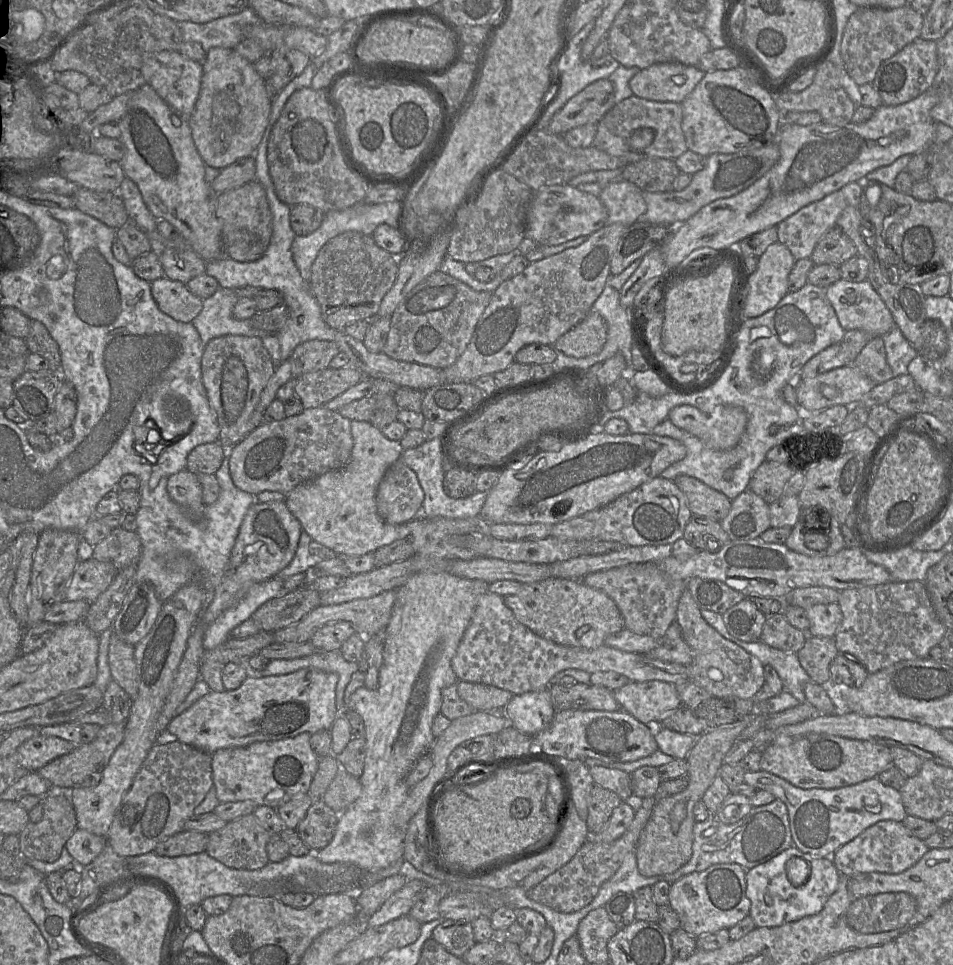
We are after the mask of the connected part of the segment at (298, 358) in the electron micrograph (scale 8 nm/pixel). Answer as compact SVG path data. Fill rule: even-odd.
M310 340L299 344L290 356L292 378L298 378L305 373L328 368L331 360L340 352L340 349L334 341Z

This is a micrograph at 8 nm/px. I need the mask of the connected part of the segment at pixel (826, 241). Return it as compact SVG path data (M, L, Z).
M838 226L830 229L817 243L811 260L815 265L832 264L840 266L858 254L853 241Z

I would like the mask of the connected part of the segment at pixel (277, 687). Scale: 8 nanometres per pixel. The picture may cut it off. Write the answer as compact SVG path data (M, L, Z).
M303 668L290 674L247 677L235 690L210 692L173 717L167 731L187 745L209 754L219 749L244 747L255 742L293 738L301 733L330 730L338 717L336 673Z

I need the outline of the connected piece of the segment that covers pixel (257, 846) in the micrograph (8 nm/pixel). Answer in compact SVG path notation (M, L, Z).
M251 813L210 833L206 852L229 868L260 869L269 863L266 850L269 837L270 833Z

